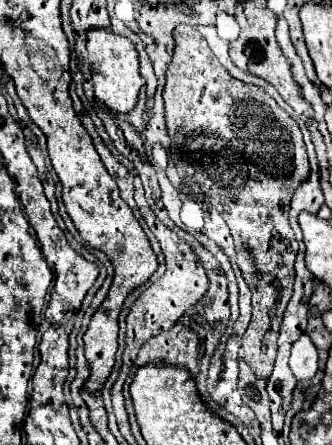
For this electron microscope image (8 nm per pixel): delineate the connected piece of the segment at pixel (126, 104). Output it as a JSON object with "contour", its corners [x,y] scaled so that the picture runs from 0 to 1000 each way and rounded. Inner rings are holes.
{"contour":[[[286,65],[262,74],[262,119],[292,222],[352,254],[389,254],[413,231],[419,200],[437,191],[431,173],[419,169],[419,124],[407,101],[383,83],[346,79],[328,65]]]}

